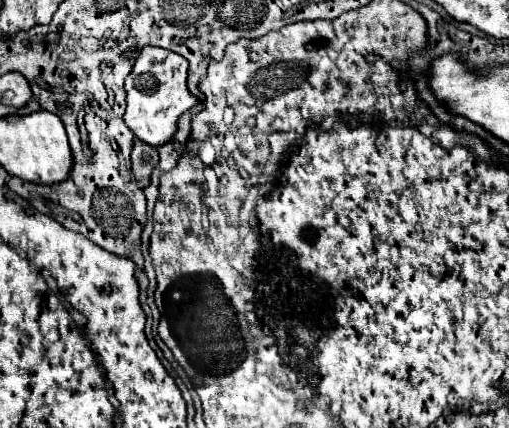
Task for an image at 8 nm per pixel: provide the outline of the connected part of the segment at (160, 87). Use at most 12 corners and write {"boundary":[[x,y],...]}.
{"boundary":[[143,47],[125,79],[125,123],[159,147],[197,105],[189,61]]}

